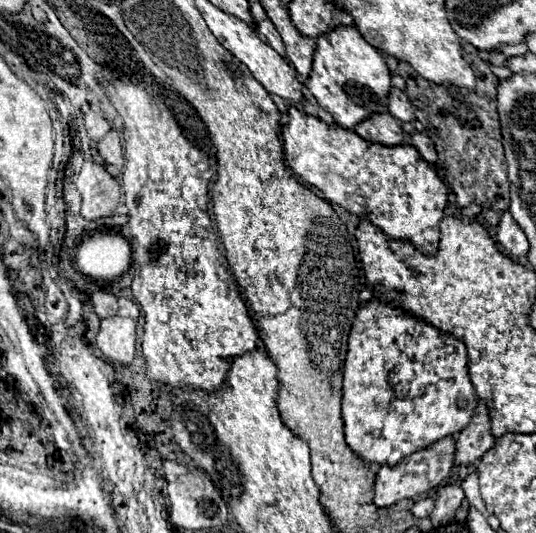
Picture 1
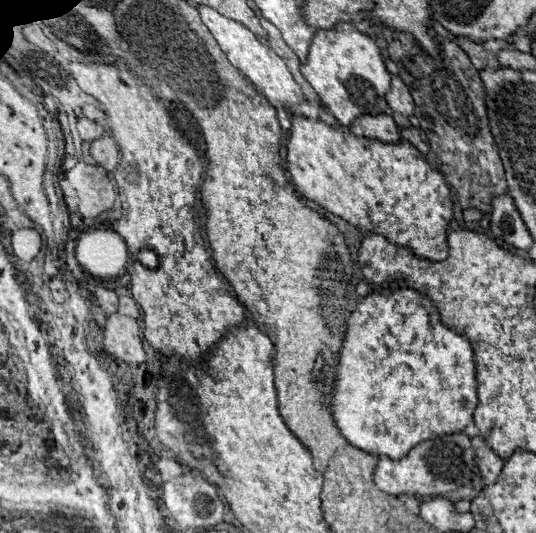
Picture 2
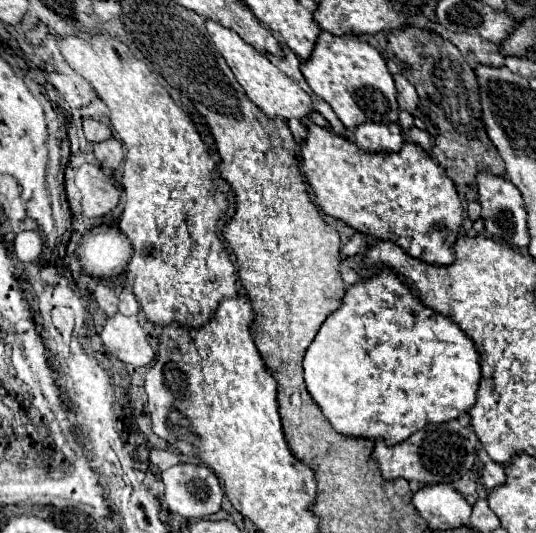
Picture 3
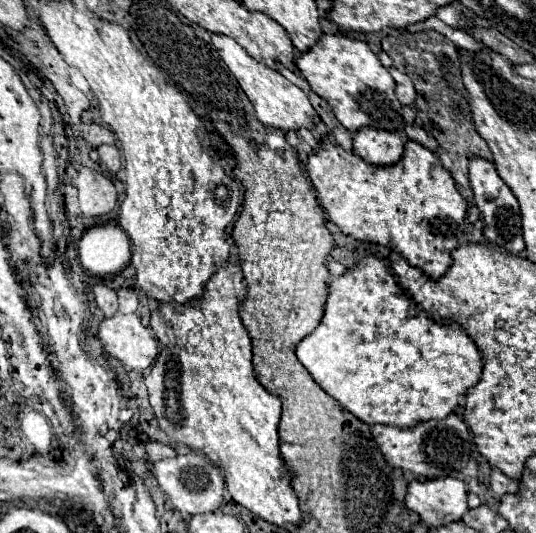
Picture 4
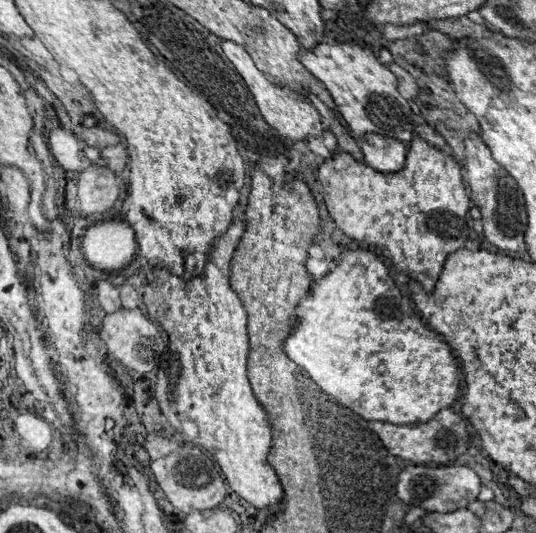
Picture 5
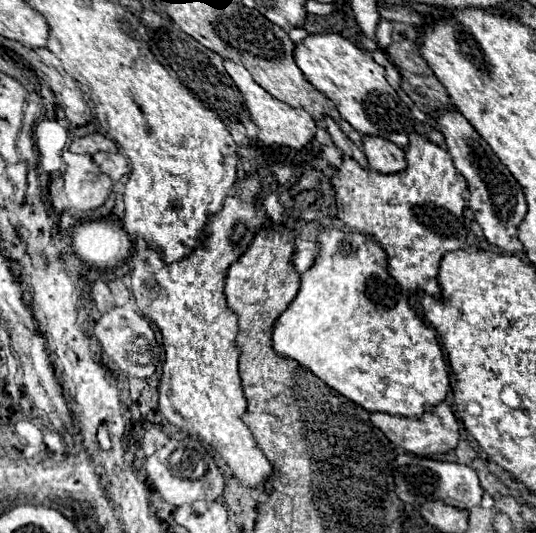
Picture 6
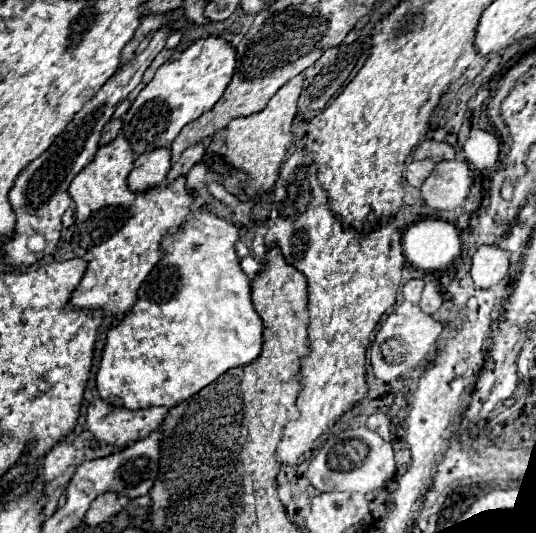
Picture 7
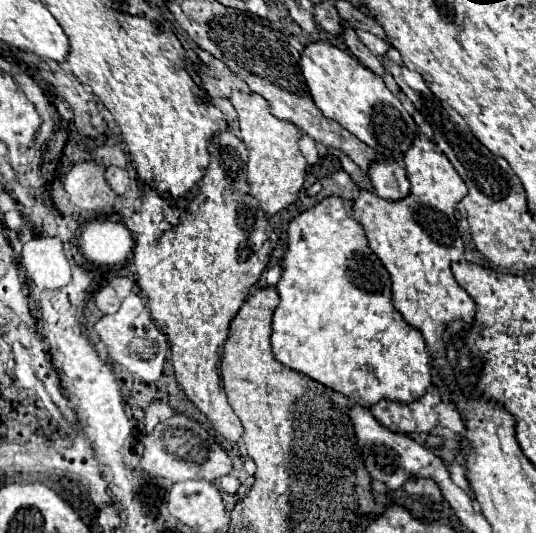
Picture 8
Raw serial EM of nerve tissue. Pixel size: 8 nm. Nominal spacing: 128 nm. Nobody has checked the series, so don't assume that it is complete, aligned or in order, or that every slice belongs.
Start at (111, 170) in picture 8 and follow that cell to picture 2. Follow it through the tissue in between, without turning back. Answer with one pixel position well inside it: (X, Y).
(105, 151)

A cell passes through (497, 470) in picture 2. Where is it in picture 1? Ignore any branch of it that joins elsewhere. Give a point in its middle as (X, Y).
(474, 441)

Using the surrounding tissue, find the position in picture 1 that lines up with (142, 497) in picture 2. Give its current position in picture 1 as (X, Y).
(145, 489)

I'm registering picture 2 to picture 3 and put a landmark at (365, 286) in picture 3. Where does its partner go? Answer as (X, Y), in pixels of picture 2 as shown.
(367, 289)

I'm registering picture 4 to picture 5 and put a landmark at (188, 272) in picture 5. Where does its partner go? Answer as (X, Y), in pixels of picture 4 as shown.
(183, 278)

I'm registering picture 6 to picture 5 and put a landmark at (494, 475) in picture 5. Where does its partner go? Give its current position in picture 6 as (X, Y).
(495, 480)

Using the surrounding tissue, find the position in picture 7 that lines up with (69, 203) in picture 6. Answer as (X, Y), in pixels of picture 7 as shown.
(458, 208)

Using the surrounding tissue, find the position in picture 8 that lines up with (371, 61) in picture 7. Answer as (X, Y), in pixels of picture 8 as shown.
(164, 61)

